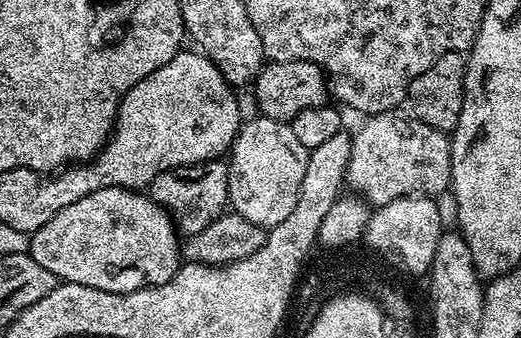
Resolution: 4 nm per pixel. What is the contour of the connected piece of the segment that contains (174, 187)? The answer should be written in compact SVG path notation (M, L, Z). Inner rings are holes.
M222 159L206 160L204 164L189 164L185 168L173 168L170 172L157 174L157 178L153 178L153 182L149 185L151 199L156 200L169 213L176 229L187 238L201 234L201 230L205 230L205 226L209 226L209 222L213 222L228 211L228 194L229 174L227 173L227 164Z

